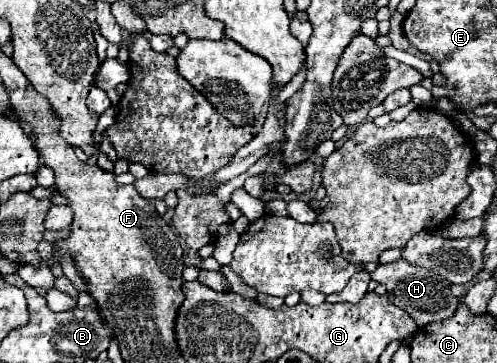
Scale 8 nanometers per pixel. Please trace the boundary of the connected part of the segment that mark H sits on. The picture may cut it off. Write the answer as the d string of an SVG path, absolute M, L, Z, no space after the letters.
M403 259L395 261L395 263L379 265L371 273L371 279L387 285L387 295L391 297L391 303L395 303L403 311L411 313L411 317L415 319L415 323L419 327L451 317L455 313L457 305L459 305L457 297L451 293L451 283L447 279L441 279L437 273L431 273L429 269L423 269L423 267L417 267L417 265L411 265Z

